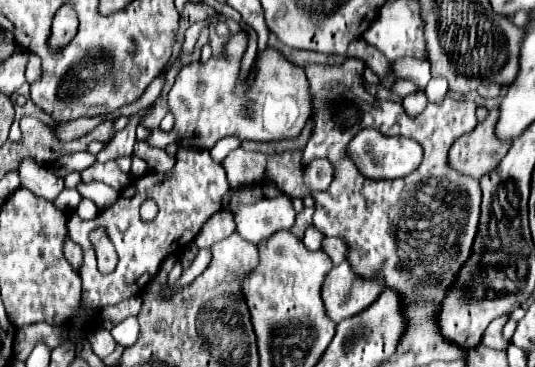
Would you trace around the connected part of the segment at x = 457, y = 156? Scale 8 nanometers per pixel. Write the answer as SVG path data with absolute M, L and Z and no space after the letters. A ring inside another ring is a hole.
M499 108L489 110L489 116L469 134L457 138L449 150L449 164L461 174L479 180L483 174L497 168L509 150L509 142L501 142L495 136L495 124Z

